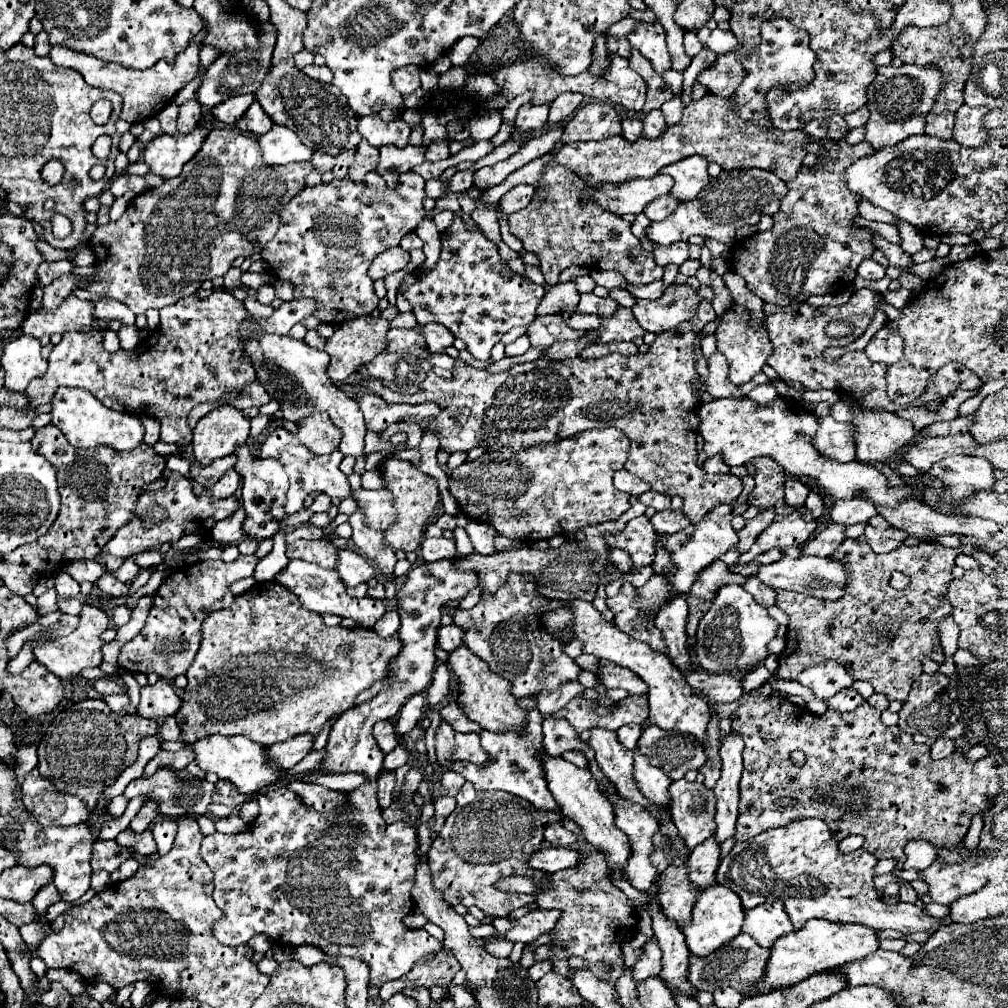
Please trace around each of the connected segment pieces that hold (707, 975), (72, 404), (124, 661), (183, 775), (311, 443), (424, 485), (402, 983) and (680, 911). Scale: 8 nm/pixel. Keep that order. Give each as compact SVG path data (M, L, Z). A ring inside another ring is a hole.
M740 933L736 939L730 943L722 945L716 953L708 957L696 957L690 955L688 967L688 981L698 989L698 991L716 991L718 987L734 987L742 995L758 995L752 991L752 987L764 977L764 969L770 957L770 949L760 947L748 933Z
M60 387L52 399L52 423L64 433L64 437L80 449L108 445L114 449L132 451L136 445L142 443L144 427L142 423L132 417L130 413L120 413L106 409L92 393L86 389L72 389L72 387Z
M238 555L236 561L232 563L226 563L222 559L214 561L214 559L206 559L206 561L200 561L200 563L194 563L194 565L184 565L184 567L178 567L174 569L164 581L162 585L158 587L158 591L154 593L154 605L148 613L148 619L146 619L146 625L142 627L142 631L128 643L122 645L120 649L120 655L118 655L118 665L130 673L158 673L162 679L166 681L172 681L176 675L182 675L188 671L188 667L192 665L196 653L198 653L198 645L200 645L200 637L202 637L202 631L200 631L200 625L202 621L212 613L212 611L218 611L218 609L224 609L228 605L232 605L234 601L234 595L230 591L230 585L238 579L244 579L244 577L252 577L254 575L254 567L260 559L256 555Z
M158 769L152 777L140 777L132 781L124 795L128 799L148 793L150 799L160 799L160 813L170 817L186 817L186 815L206 815L208 807L212 803L212 795L216 793L216 785L208 783L206 779L194 779L188 771L176 771L176 769Z
M312 413L310 417L304 417L296 421L296 437L314 453L330 453L337 450L341 442L342 433L337 428L326 413Z
M388 459L386 463L382 463L380 473L386 477L386 489L394 493L394 503L398 509L396 523L384 531L384 541L394 549L414 551L424 537L424 527L430 521L436 503L440 501L438 483L434 477L418 471L410 461L400 461L400 459Z
M444 949L438 955L428 957L428 961L416 965L414 971L410 971L406 977L396 979L392 983L384 983L380 987L380 999L388 1001L394 993L412 987L432 987L432 985L448 987L458 971L460 971L460 963L456 961L456 957L452 957L448 949Z
M684 853L682 865L670 865L670 869L658 877L656 885L656 895L664 907L664 913L680 927L686 925L690 921L696 897L700 895L700 889L688 879L688 853Z

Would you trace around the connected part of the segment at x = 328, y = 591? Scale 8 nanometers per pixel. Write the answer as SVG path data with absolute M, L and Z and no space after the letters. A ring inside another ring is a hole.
M292 559L292 561L288 561L288 565L280 573L276 573L274 581L284 585L288 591L296 593L304 609L310 609L310 611L316 611L316 613L334 613L334 615L340 615L340 617L352 617L362 627L374 627L374 623L386 613L384 603L380 599L372 599L372 597L356 599L356 597L350 597L346 593L346 587L340 581L336 571L322 569L322 567L312 565L312 563Z

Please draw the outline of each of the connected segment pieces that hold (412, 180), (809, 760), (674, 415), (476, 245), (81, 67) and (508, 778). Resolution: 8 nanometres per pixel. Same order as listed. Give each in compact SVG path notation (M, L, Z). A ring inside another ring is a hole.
M372 171L370 183L354 183L350 179L332 179L330 183L318 183L314 187L304 187L284 209L280 211L280 229L276 237L264 245L260 257L270 265L278 279L286 279L296 287L296 299L312 297L316 299L316 317L322 323L338 325L348 319L364 317L374 311L378 297L374 293L374 281L368 275L368 267L376 255L400 245L400 239L414 231L424 219L424 179L416 173L402 173L396 189L388 189L384 179Z
M750 697L750 699L740 699L740 701L742 701L740 707L732 713L732 729L738 731L744 737L744 743L746 743L746 747L744 747L744 773L742 773L742 781L740 781L740 815L738 815L736 833L734 833L734 839L736 841L746 841L746 839L750 839L750 837L754 837L754 835L770 829L770 827L782 827L782 825L788 825L788 823L792 823L796 819L816 817L816 819L822 819L822 821L826 821L830 825L830 831L836 837L836 841L842 841L850 833L860 833L866 839L864 841L864 849L868 853L872 853L876 859L894 859L896 861L894 871L902 871L904 869L904 861L906 861L904 847L906 847L908 841L922 839L922 841L932 843L938 849L942 849L942 847L946 847L946 849L958 849L960 843L962 843L962 839L968 833L968 827L970 827L972 817L978 815L978 813L984 813L986 807L990 805L990 801L996 799L1000 795L1000 791L1002 791L1002 781L1004 781L1004 775L1006 775L1006 757L1002 753L990 753L984 759L968 761L966 759L966 751L956 751L950 757L936 761L936 759L930 757L930 745L926 745L926 743L922 743L922 745L914 743L912 741L912 735L904 733L900 727L886 727L880 721L880 711L874 709L872 705L868 705L866 701L856 711L840 713L840 711L828 709L824 715L814 715L808 709L800 709L798 705L792 705L790 701L786 701L784 697ZM794 749L800 749L806 755L806 763L802 767L796 767L790 761L790 753ZM780 799L794 799L796 805L792 805L792 807L780 807L778 805Z
M702 301L696 315L702 315L702 325L698 317L692 317L676 329L656 335L650 351L634 357L606 355L590 361L582 361L580 357L570 361L536 359L500 373L476 369L458 357L454 359L452 379L428 371L414 395L394 393L374 377L362 375L360 379L366 389L388 403L430 401L444 405L440 417L432 417L432 421L416 421L412 417L412 423L418 423L422 431L434 431L440 439L440 449L448 453L470 451L474 447L484 447L486 451L510 447L512 451L520 451L532 445L552 445L586 429L622 429L634 445L624 467L654 491L670 497L680 495L684 499L682 511L692 523L698 523L714 507L732 503L740 495L742 483L740 477L730 473L710 475L696 463L700 417L696 413L698 371L694 339L700 327L714 321L716 313L708 301Z
M462 211L454 213L452 225L442 233L442 253L436 267L432 271L422 269L412 285L402 283L398 291L412 303L418 325L444 325L454 337L462 339L472 357L480 361L490 357L492 347L506 331L530 325L536 319L540 297L544 297L542 285L530 283L502 263L496 243L488 241L478 225L466 225Z
M196 35L188 49L182 51L180 55L176 55L174 59L174 65L168 65L166 61L158 61L154 67L150 69L128 69L128 67L122 67L122 65L112 65L108 61L100 61L98 57L92 57L92 55L84 55L84 53L78 53L78 51L72 51L72 49L64 49L64 47L52 47L50 51L50 59L56 63L56 65L64 65L64 67L72 67L76 69L78 73L82 73L84 81L92 87L98 87L98 89L110 89L110 91L116 91L118 95L122 95L124 99L124 107L122 107L122 113L120 113L120 119L128 121L128 123L142 123L150 117L156 117L168 103L172 103L172 99L176 97L176 93L196 77L198 73L198 51L200 51L200 35Z
M534 697L520 699L520 707L528 711L528 727L524 733L514 733L514 731L490 733L484 729L480 737L484 741L484 751L488 753L488 761L484 765L456 761L452 769L460 773L466 781L470 781L476 791L506 791L516 797L524 797L528 803L536 805L536 809L558 809L552 793L548 793L544 771L536 757L536 749L542 747L542 719L544 717L538 713Z

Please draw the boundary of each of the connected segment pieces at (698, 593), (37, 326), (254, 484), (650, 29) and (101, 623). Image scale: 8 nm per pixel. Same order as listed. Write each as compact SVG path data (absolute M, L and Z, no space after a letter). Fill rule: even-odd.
M720 559L714 561L712 565L708 565L708 569L704 569L704 573L700 573L700 577L696 579L696 585L692 585L690 593L688 593L688 607L690 607L690 617L688 617L688 625L686 625L686 633L690 637L694 637L698 621L702 619L702 615L708 611L716 591L726 585L726 583L738 583L744 585L746 577L732 577L728 571L728 565Z
M68 295L64 303L52 311L36 311L26 317L22 323L22 331L32 335L32 337L42 337L42 335L64 335L68 331L84 331L86 327L92 327L96 333L104 333L104 329L96 327L96 317L94 317L94 303L86 299L78 299L76 295Z
M240 445L234 451L234 455L238 457L236 471L242 477L242 501L244 501L244 509L246 509L244 531L248 537L258 539L258 541L272 537L284 529L284 519L286 519L284 505L286 505L286 491L288 491L288 475L278 465L278 461L252 457L248 451L248 445Z
M638 23L636 29L628 35L628 41L646 59L650 59L650 63L658 75L668 71L672 57L668 53L666 33L660 23Z
M84 605L82 613L80 613L78 629L74 633L70 633L68 637L58 637L58 639L36 645L34 647L34 657L36 657L38 663L46 665L46 669L50 673L54 673L56 677L60 677L60 679L76 679L76 677L80 677L82 669L98 667L102 663L104 641L102 641L100 635L108 627L110 627L110 619L102 609L92 607L92 605Z

